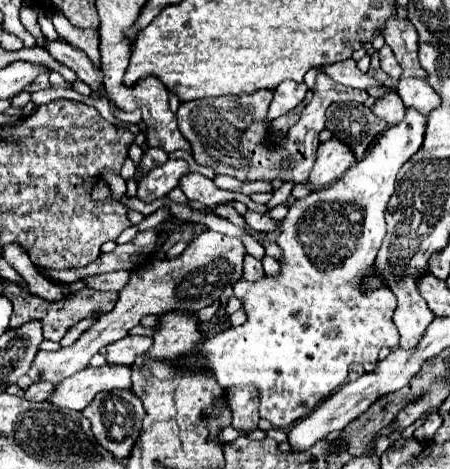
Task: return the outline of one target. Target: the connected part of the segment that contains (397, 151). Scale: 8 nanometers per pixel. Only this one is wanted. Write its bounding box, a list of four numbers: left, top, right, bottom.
[140,108,426,430]

